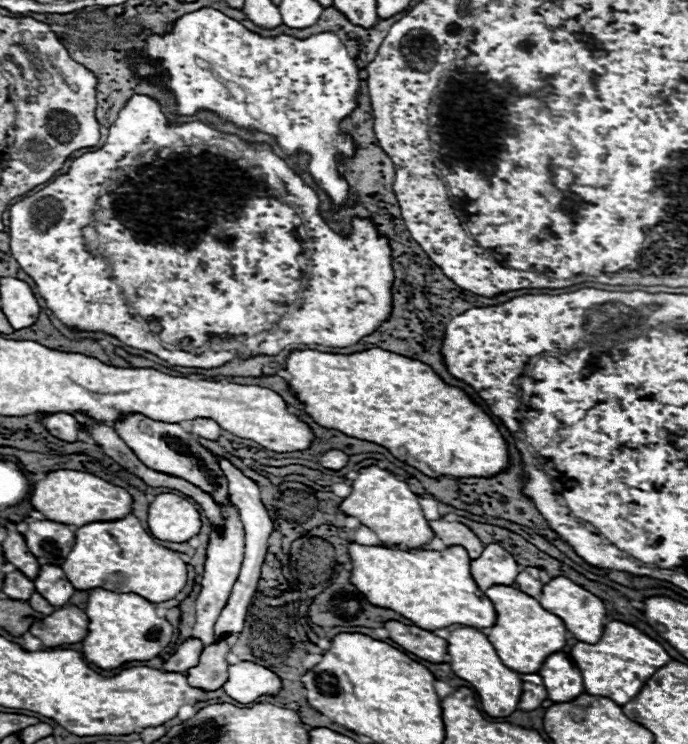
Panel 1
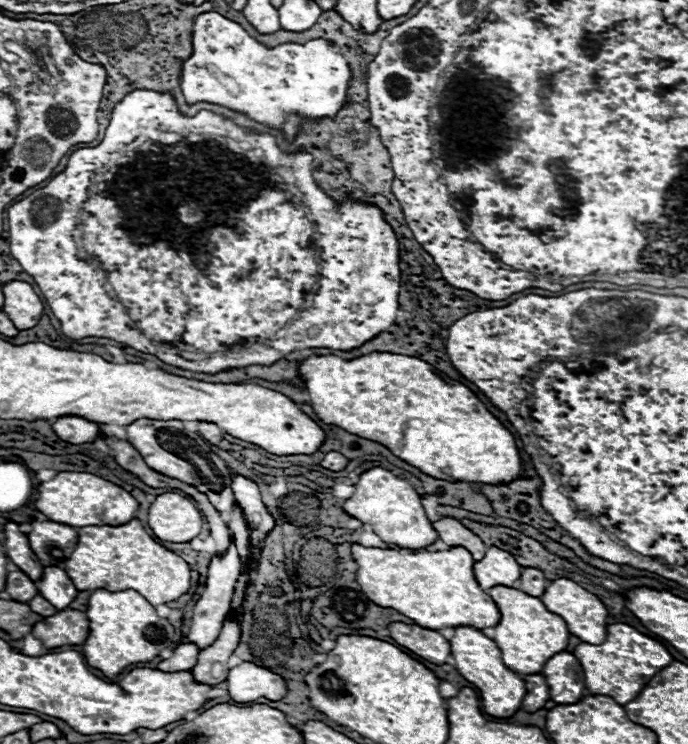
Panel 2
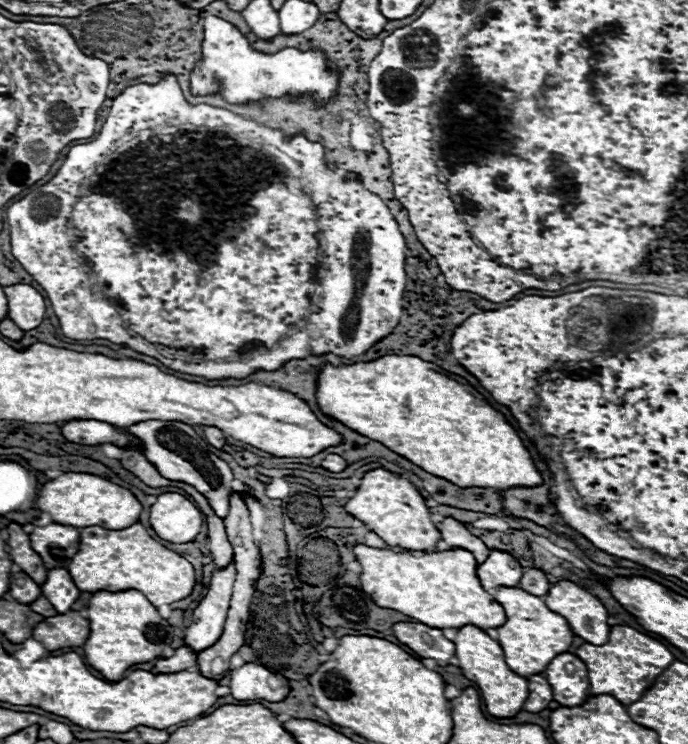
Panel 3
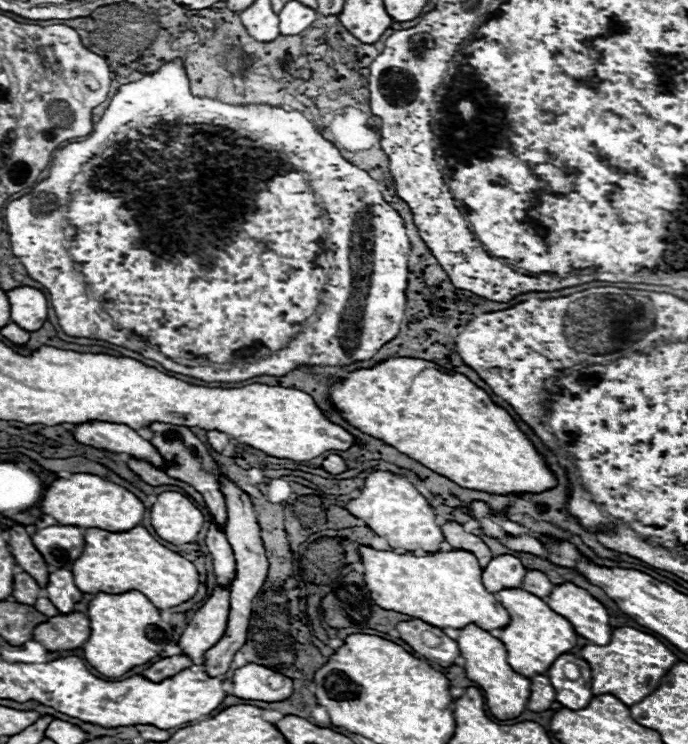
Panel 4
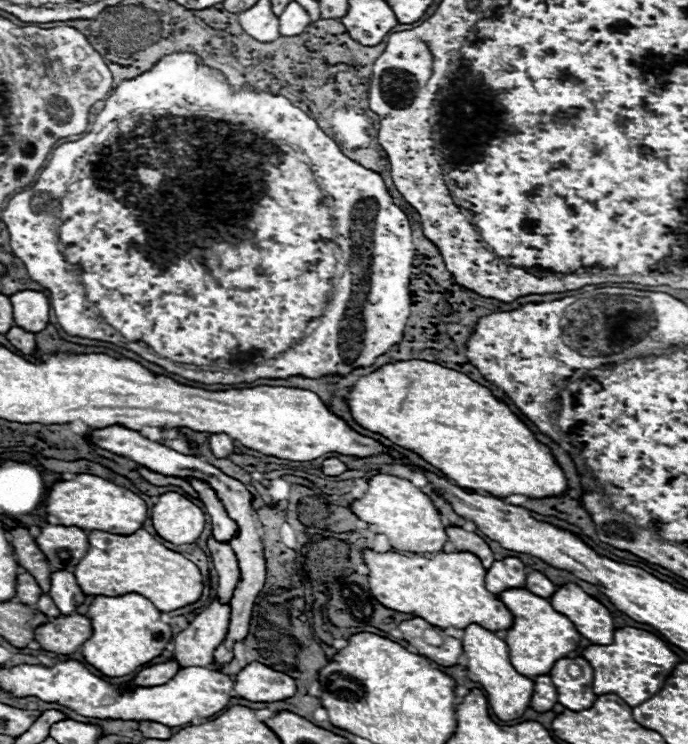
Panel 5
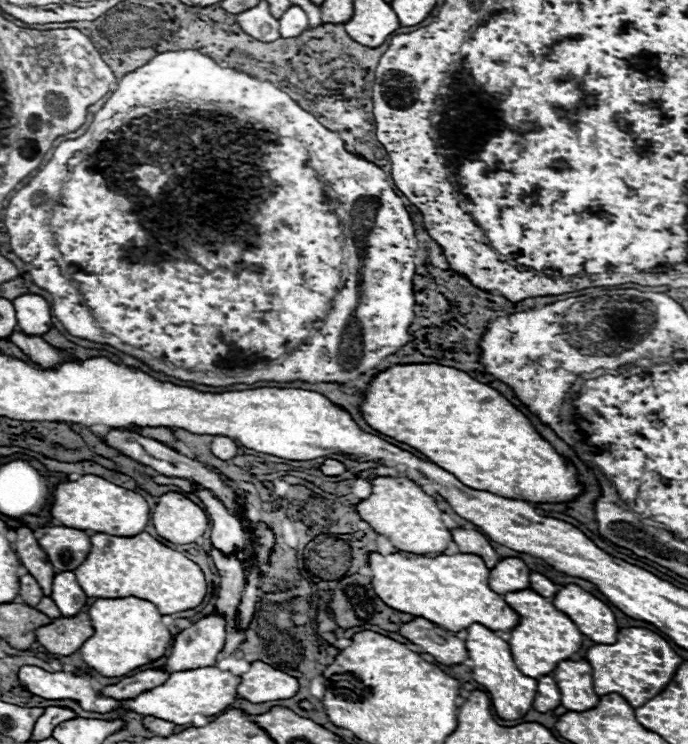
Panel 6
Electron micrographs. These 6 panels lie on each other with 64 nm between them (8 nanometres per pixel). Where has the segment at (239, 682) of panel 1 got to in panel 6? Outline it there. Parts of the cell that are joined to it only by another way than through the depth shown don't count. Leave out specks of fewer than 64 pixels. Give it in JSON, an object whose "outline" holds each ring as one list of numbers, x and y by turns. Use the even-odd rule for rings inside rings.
{"outline":[[252,662,250,670,240,676,236,694,254,704,286,700,298,692,298,680,264,662]]}

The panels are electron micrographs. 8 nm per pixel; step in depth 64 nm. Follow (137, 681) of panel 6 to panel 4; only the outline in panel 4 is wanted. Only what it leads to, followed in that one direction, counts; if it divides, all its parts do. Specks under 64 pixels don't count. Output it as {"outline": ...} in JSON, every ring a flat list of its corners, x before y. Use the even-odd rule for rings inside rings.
{"outline":[[178,654,172,658,162,658,160,662,152,664,148,670,144,670,144,676,152,682,160,682,172,674,182,672,184,668,190,668,190,666,192,666,192,660,186,654]]}

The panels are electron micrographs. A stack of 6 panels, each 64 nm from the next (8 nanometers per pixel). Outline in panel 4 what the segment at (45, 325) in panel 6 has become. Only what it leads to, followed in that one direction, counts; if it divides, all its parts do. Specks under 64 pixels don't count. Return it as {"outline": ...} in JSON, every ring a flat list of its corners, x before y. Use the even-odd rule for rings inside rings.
{"outline":[[18,286,14,290,8,290,8,302,10,302,10,320,20,324,26,332,34,332,40,328,48,314,48,302,46,296,30,286]]}

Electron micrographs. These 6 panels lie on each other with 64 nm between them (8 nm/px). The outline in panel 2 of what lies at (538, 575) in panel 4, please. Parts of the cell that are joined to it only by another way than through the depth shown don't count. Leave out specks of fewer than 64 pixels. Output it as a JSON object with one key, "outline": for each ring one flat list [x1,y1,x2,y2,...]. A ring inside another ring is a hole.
{"outline":[[524,568,518,578,518,588,530,596,542,596,542,592,546,590,548,584,550,584,550,580,538,568]]}

